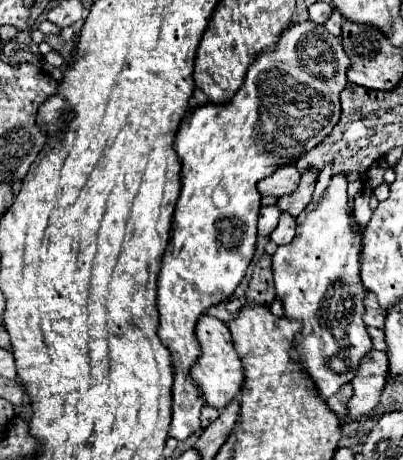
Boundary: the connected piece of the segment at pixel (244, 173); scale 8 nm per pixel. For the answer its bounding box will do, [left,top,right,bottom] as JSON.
[157,21,349,441]

